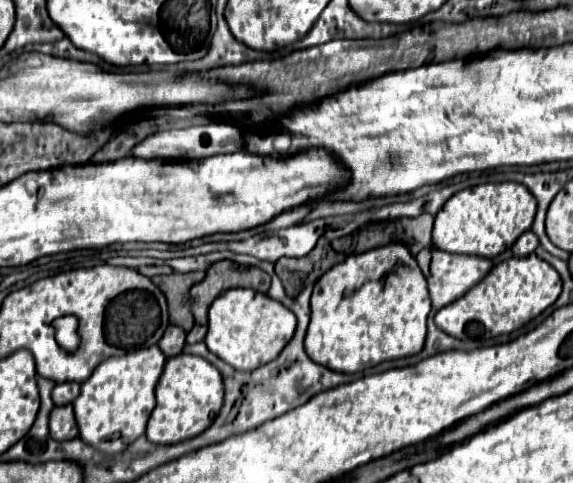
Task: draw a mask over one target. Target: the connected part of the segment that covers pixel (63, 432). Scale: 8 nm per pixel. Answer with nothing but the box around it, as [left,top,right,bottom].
[49,404,79,442]

